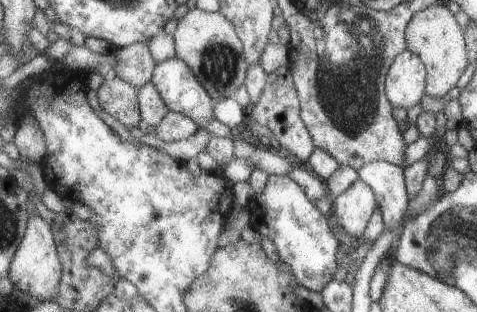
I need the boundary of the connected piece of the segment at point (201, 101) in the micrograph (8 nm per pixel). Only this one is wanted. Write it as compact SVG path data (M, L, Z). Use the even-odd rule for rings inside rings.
M178 56L160 62L154 70L152 83L170 111L194 120L201 128L215 117L214 101L202 87L191 67Z

